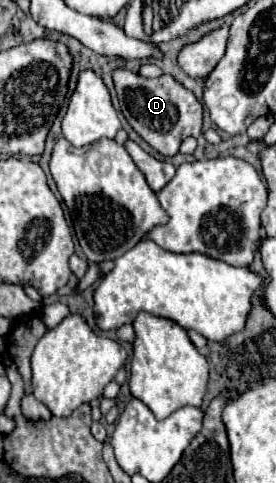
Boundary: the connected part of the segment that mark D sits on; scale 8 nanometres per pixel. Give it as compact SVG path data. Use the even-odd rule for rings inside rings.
M115 70L113 82L119 96L121 112L125 114L127 122L159 154L175 156L179 152L179 144L183 138L199 136L203 124L201 102L193 96L193 92L183 88L173 76L163 74L159 78L141 78L137 76L137 72Z

